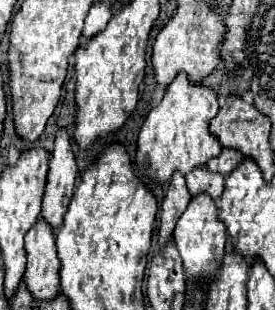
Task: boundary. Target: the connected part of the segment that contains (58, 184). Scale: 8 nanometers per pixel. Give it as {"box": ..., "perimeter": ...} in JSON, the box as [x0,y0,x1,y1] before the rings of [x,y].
{"box":[40,130,78,232],"perimeter":[[[58,130],[50,160],[50,170],[48,170],[46,192],[42,198],[42,214],[40,214],[42,220],[48,222],[54,232],[62,226],[62,218],[68,210],[74,192],[76,174],[78,174],[78,166],[74,160],[70,136],[66,130]]]}

